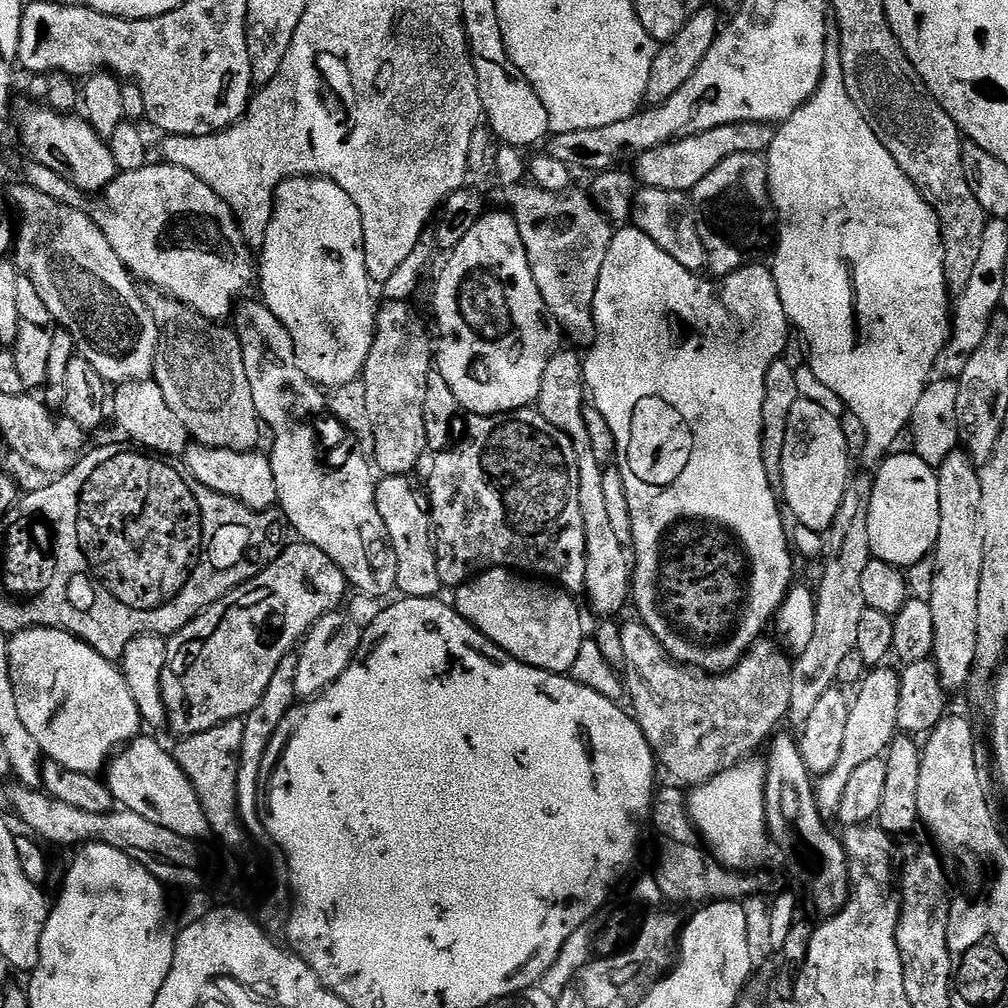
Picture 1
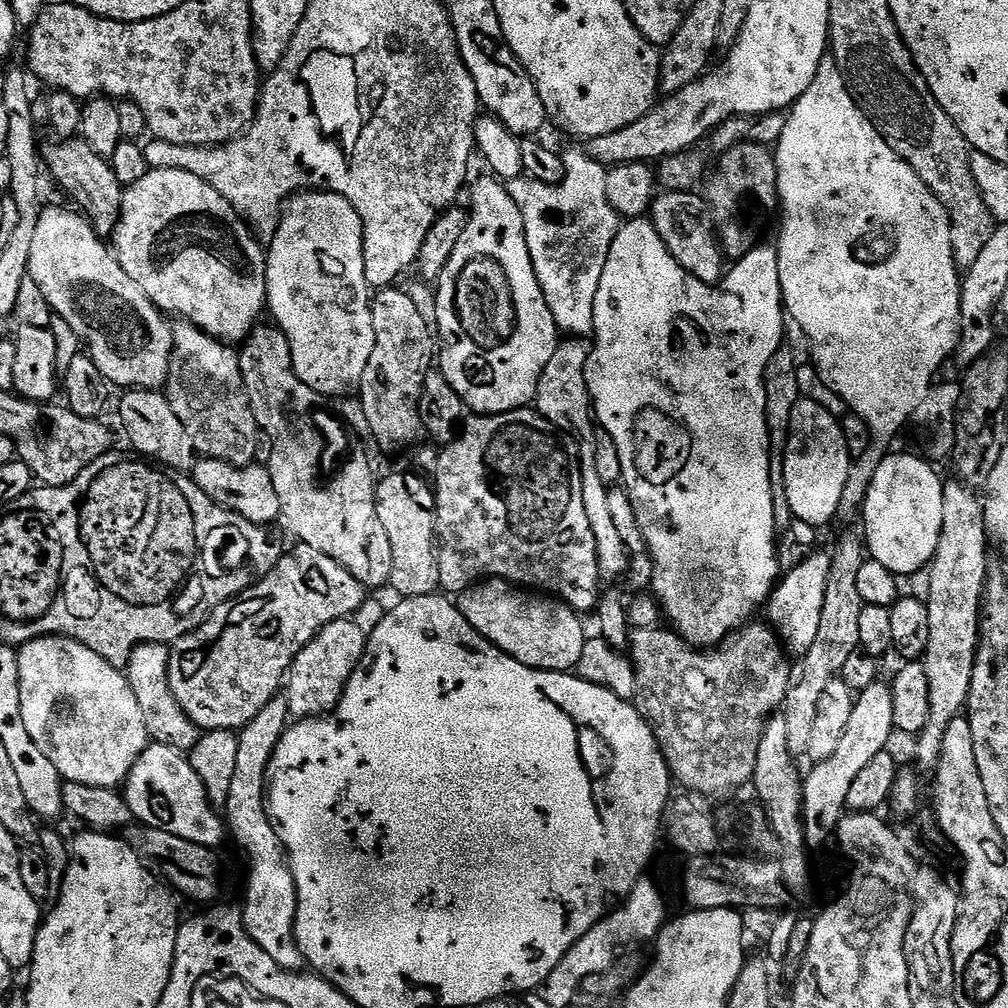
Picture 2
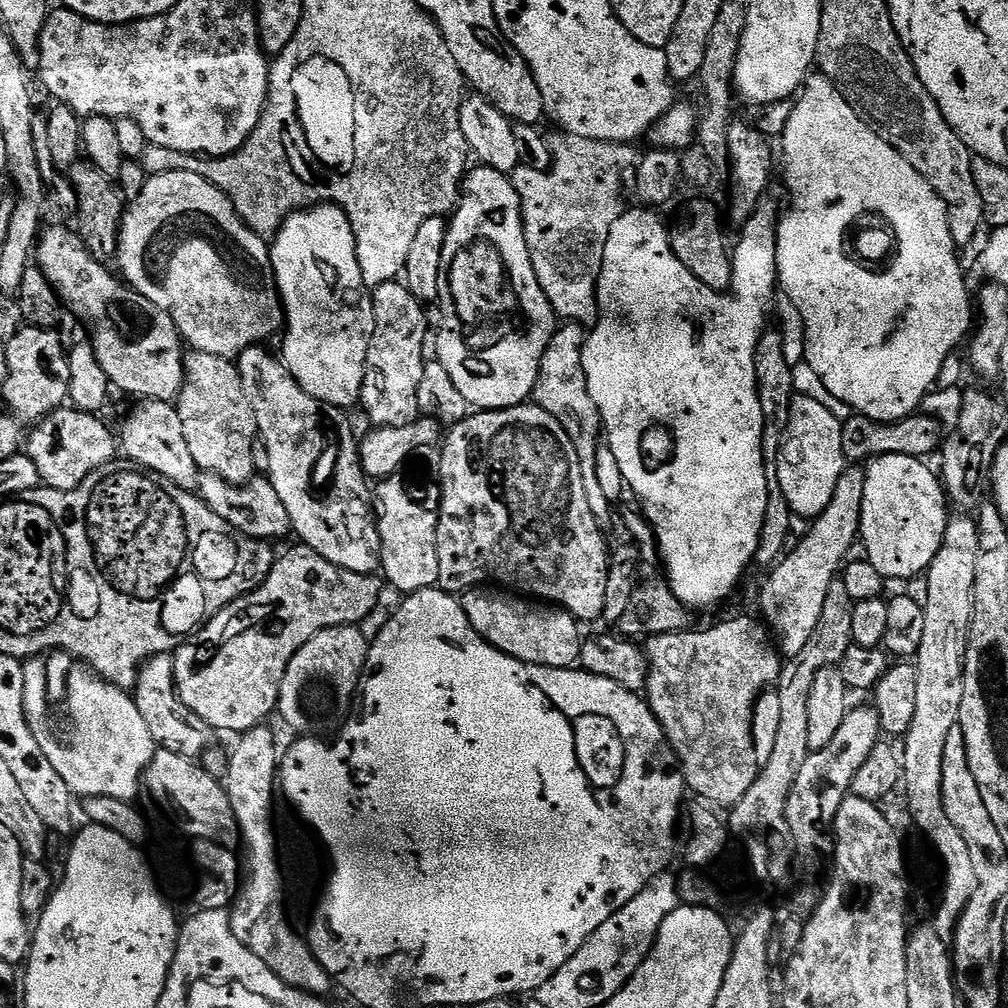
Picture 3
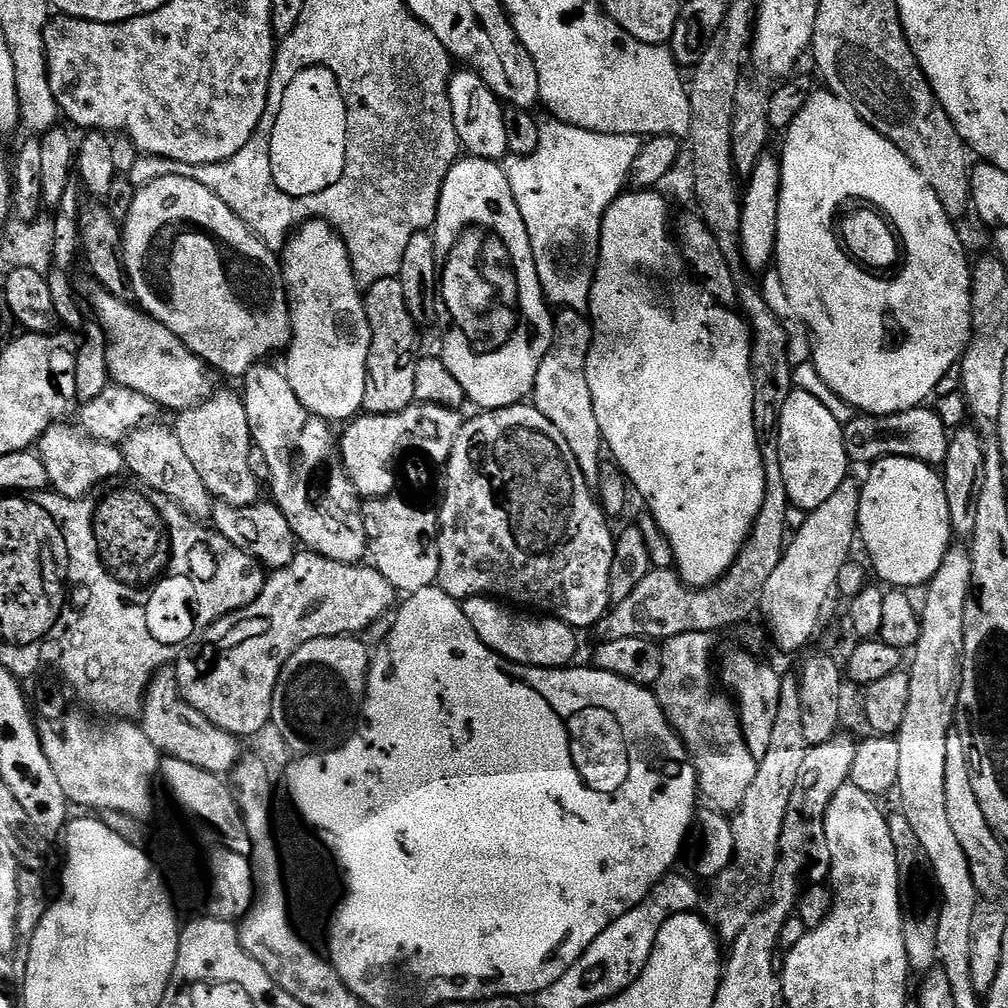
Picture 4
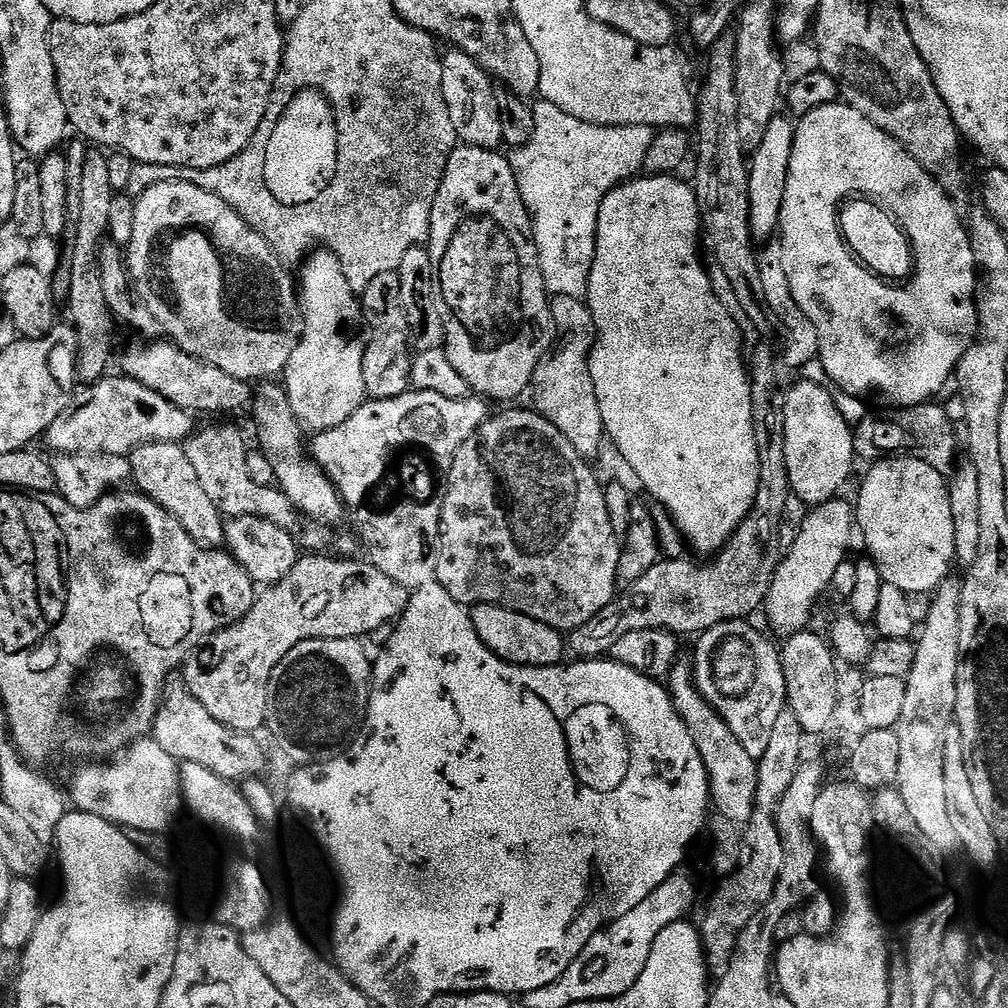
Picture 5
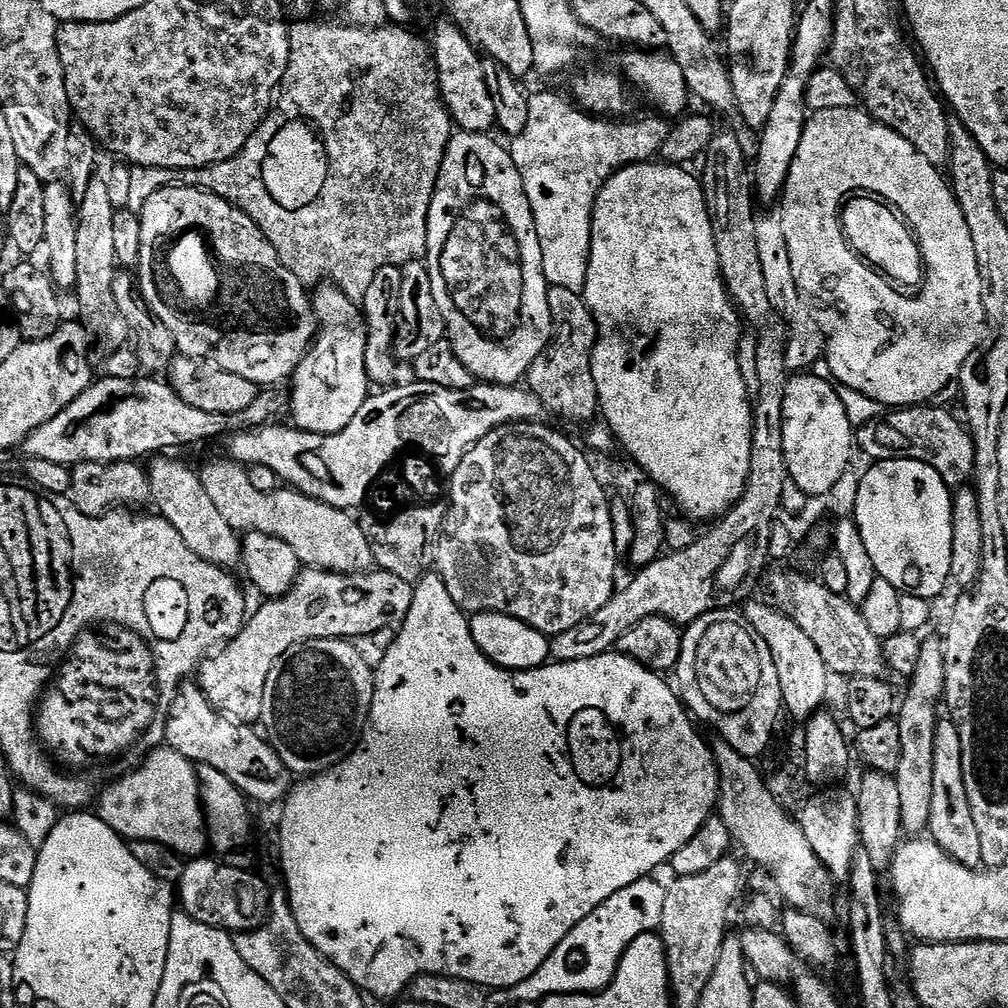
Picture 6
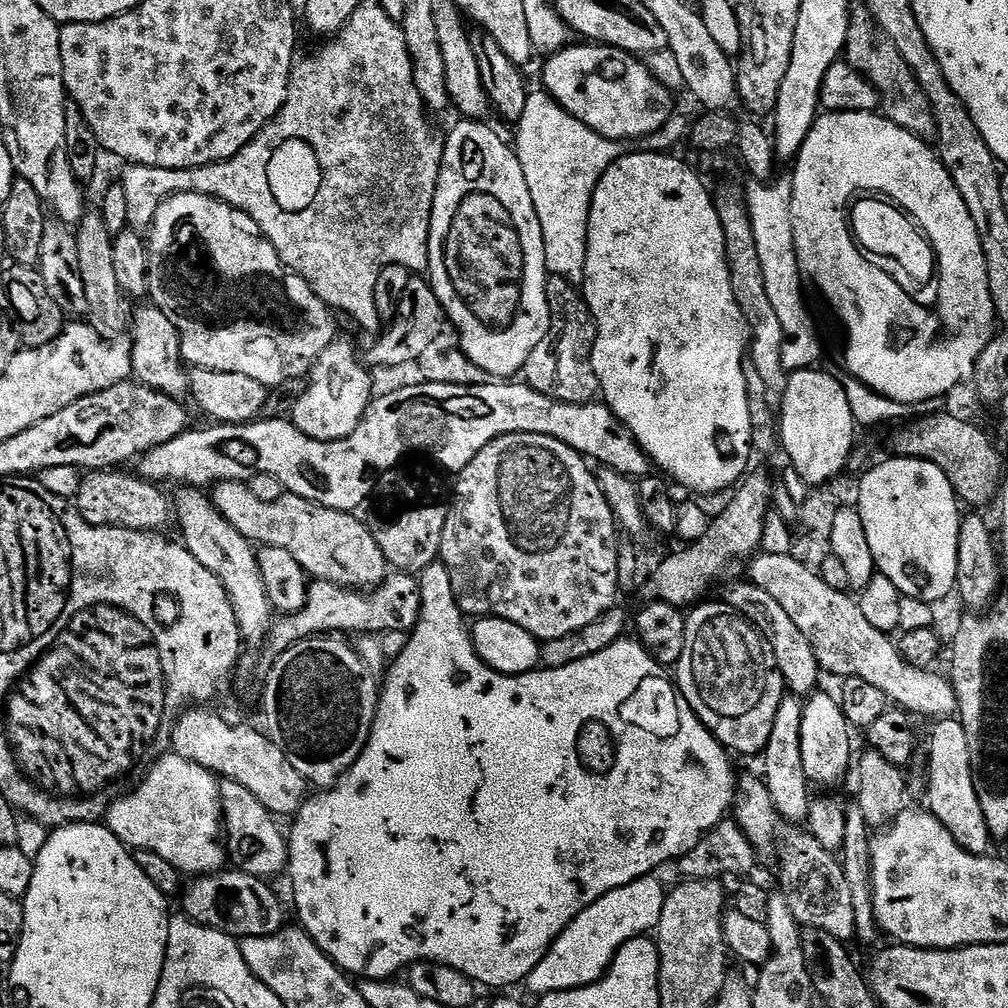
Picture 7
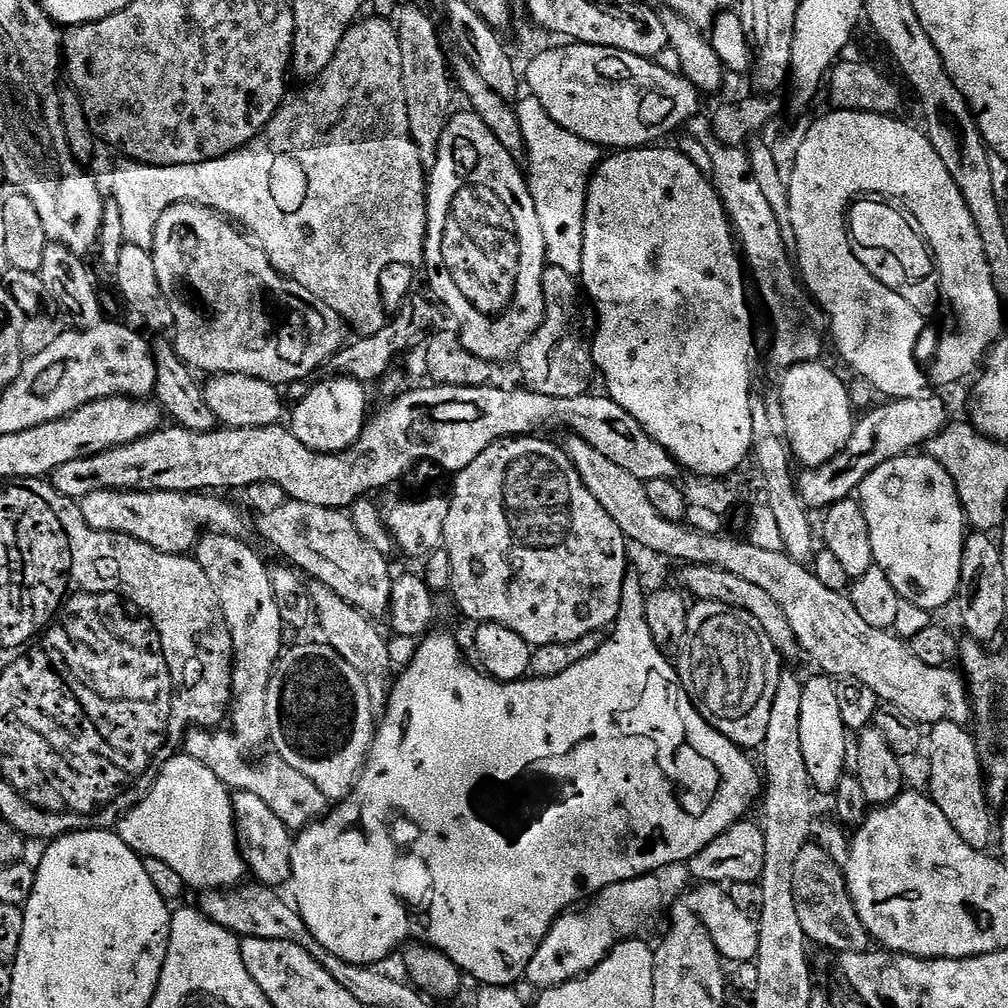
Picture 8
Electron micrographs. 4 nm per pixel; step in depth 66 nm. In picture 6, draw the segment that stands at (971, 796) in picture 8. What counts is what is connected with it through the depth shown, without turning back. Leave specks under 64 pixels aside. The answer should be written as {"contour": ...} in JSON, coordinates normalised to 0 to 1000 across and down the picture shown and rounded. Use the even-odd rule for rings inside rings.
{"contour":[[[942,712],[930,715],[927,742],[927,792],[921,816],[924,832],[942,847],[954,859],[972,861],[977,856],[978,839],[971,831],[970,822],[963,808],[962,796],[959,794],[958,776],[954,762],[954,738],[949,720]]]}

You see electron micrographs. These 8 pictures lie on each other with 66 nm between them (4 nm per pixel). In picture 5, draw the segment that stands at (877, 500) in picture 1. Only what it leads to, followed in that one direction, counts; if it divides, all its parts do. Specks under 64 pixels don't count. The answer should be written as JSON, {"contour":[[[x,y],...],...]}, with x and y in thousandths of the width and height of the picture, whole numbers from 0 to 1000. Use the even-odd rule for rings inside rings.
{"contour":[[[886,454],[875,456],[864,461],[861,473],[853,480],[853,493],[847,496],[847,516],[851,521],[851,528],[857,531],[857,540],[861,543],[860,551],[871,562],[873,571],[878,579],[891,581],[891,585],[896,587],[920,587],[928,588],[929,584],[941,572],[943,563],[946,563],[948,551],[946,550],[946,510],[942,510],[942,490],[940,489],[941,477],[938,469],[927,466],[927,462],[919,462],[919,458],[910,456],[899,456],[896,454]]]}

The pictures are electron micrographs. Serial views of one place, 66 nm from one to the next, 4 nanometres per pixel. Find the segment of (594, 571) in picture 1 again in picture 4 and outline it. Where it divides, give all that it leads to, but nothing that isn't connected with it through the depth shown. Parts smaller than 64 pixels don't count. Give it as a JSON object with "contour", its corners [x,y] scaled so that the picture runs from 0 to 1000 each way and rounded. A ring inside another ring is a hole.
{"contour":[[[564,306],[555,307],[550,313],[546,347],[534,363],[534,375],[526,394],[527,400],[562,435],[569,455],[581,474],[581,478],[591,485],[595,473],[597,453],[600,451],[599,436],[593,427],[593,415],[589,415],[589,395],[585,391],[585,379],[581,379],[581,355],[587,342],[587,319],[580,311]]]}

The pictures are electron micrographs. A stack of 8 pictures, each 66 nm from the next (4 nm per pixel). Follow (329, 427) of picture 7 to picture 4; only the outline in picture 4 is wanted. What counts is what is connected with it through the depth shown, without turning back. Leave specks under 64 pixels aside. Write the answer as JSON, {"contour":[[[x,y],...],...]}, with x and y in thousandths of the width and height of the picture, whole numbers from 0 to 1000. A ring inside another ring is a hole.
{"contour":[[[307,218],[286,235],[280,251],[282,284],[286,287],[286,305],[290,308],[290,340],[284,346],[284,372],[288,387],[296,391],[296,399],[318,417],[348,418],[358,412],[363,395],[365,352],[369,328],[361,307],[362,291],[349,271],[349,261],[341,237],[321,218]]]}

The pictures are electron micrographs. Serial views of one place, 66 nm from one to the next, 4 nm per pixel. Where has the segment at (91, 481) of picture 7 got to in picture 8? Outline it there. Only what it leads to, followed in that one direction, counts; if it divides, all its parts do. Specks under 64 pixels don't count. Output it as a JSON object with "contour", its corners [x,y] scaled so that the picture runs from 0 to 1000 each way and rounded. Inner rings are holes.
{"contour":[[[106,484],[89,490],[78,497],[78,501],[81,514],[85,514],[93,526],[128,532],[153,542],[159,548],[187,550],[202,529],[215,528],[235,534],[243,531],[237,506],[218,492],[221,491],[197,488],[114,488]]]}

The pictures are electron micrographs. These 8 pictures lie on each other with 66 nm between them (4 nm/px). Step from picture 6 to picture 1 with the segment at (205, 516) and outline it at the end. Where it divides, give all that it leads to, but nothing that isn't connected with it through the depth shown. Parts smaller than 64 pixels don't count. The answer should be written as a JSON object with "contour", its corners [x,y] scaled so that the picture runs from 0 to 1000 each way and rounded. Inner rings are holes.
{"contour":[[[154,376],[130,377],[118,382],[110,394],[109,409],[115,412],[120,427],[132,437],[128,437],[132,441],[164,454],[179,454],[186,448],[188,434],[185,423],[181,423],[177,411],[165,403],[165,394]]]}

